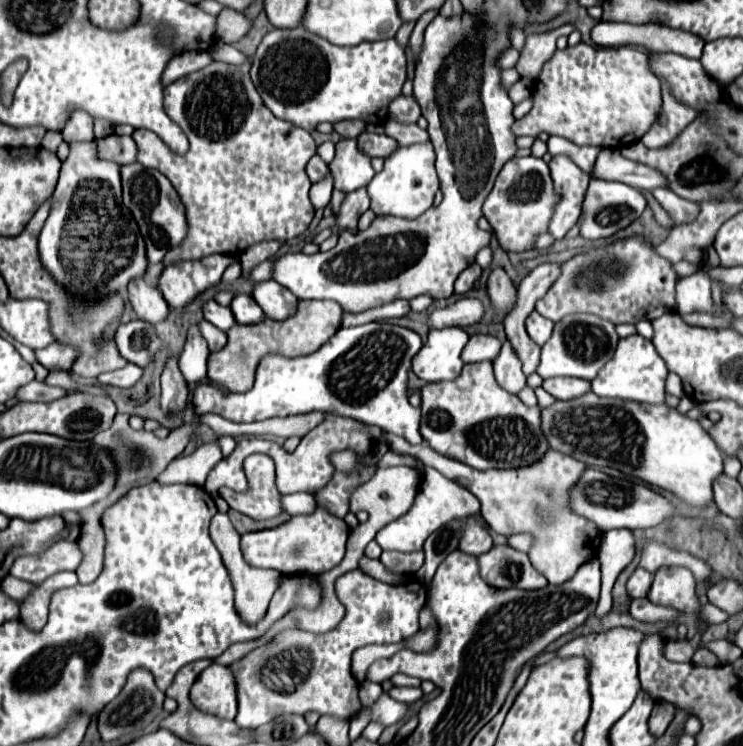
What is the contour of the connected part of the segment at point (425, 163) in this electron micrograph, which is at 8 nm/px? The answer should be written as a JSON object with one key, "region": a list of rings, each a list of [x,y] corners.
{"region":[[[415,143],[409,147],[399,147],[391,157],[385,159],[381,173],[373,177],[367,185],[371,197],[371,211],[375,215],[397,215],[405,219],[415,219],[433,205],[433,197],[439,189],[439,179],[435,173],[435,149],[427,143]]]}

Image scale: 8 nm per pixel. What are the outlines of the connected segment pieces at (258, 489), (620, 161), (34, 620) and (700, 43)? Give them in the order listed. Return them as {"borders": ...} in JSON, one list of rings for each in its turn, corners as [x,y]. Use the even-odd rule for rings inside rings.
{"borders":[[[[261,455],[259,473],[253,477],[251,489],[247,493],[237,493],[229,487],[221,487],[219,495],[229,503],[231,509],[251,517],[251,519],[273,519],[281,515],[285,509],[281,505],[281,493],[275,485],[275,469],[273,463]]],[[[603,149],[595,161],[593,177],[621,181],[631,187],[641,189],[655,189],[655,187],[669,187],[667,177],[663,177],[657,169],[649,165],[641,165],[637,161],[625,159],[619,149]]],[[[59,573],[43,581],[35,591],[21,603],[21,621],[31,629],[31,631],[41,631],[45,627],[47,615],[49,615],[49,599],[57,589],[63,587],[73,587],[77,585],[77,575],[75,573]]],[[[599,21],[591,31],[591,38],[595,45],[601,47],[619,47],[619,45],[641,45],[651,53],[663,53],[663,51],[671,51],[683,57],[691,57],[691,59],[701,59],[705,41],[689,31],[677,31],[677,29],[669,29],[665,25],[657,25],[657,23],[647,23],[647,25],[631,25],[631,23],[607,23],[607,21]]]]}

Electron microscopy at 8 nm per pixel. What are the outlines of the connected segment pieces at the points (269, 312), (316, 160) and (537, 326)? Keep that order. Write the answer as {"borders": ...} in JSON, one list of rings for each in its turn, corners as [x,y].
{"borders":[[[[273,279],[257,283],[253,289],[253,299],[259,303],[265,315],[275,321],[289,319],[297,311],[297,303],[299,303],[299,299],[293,293],[289,293],[289,289],[277,285],[277,281]]],[[[319,155],[311,157],[311,161],[307,163],[307,175],[309,175],[309,179],[311,179],[313,183],[321,181],[321,179],[327,175],[327,171],[329,171],[329,167],[327,167],[327,163],[325,163]]],[[[533,311],[529,317],[527,317],[527,333],[529,337],[537,343],[537,345],[545,345],[545,341],[549,339],[549,333],[553,331],[553,321],[541,317],[537,311]]]]}

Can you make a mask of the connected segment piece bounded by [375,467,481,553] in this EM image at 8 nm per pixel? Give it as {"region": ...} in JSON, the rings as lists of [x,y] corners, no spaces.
{"region":[[[425,467],[425,473],[421,477],[421,485],[419,485],[419,491],[417,491],[417,497],[415,497],[415,503],[413,507],[401,515],[399,519],[395,519],[393,523],[385,525],[375,541],[379,543],[379,547],[383,551],[401,551],[401,553],[413,553],[413,551],[421,551],[423,549],[423,543],[425,539],[437,531],[441,525],[449,523],[451,519],[457,519],[457,517],[469,517],[469,515],[477,515],[479,513],[479,501],[475,495],[471,493],[461,493],[461,485],[457,485],[455,481],[447,479],[445,475],[441,475],[437,469],[433,467]]]}

